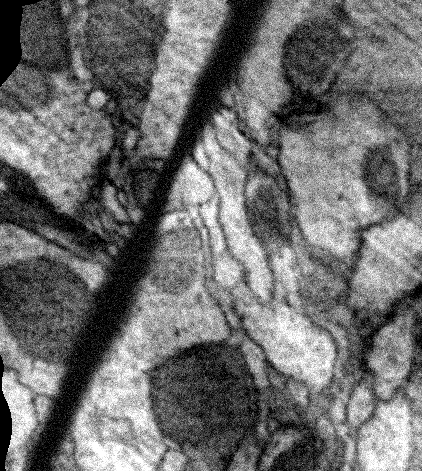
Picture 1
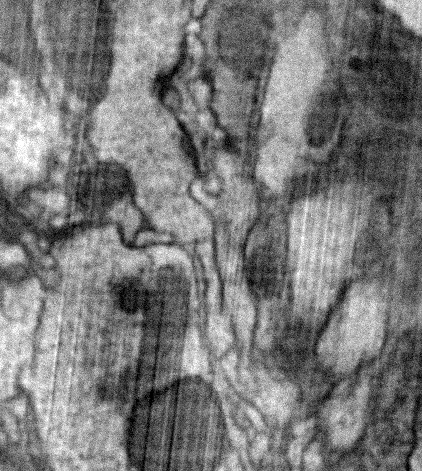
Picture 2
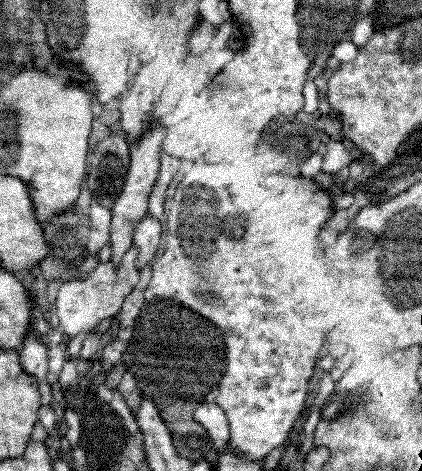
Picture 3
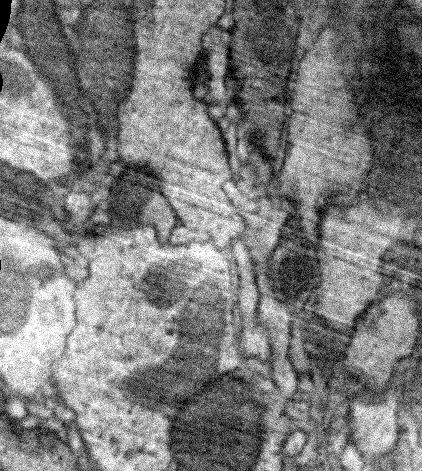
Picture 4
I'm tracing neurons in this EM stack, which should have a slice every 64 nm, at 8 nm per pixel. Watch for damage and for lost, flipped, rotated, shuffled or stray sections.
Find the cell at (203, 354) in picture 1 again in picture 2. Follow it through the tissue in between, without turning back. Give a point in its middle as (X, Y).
(177, 438)

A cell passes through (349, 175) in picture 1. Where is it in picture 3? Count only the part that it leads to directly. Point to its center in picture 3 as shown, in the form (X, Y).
(37, 129)

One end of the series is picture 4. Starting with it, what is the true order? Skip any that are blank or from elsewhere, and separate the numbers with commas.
4, 2, 3, 1

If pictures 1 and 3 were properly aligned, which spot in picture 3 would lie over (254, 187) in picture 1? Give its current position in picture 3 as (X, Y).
(118, 143)

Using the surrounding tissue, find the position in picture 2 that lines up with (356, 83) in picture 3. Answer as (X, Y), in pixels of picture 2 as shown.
(45, 123)

